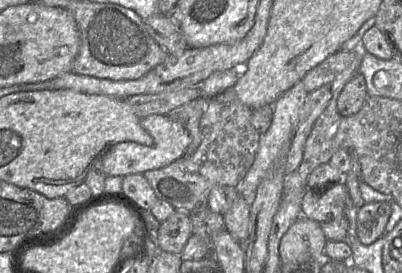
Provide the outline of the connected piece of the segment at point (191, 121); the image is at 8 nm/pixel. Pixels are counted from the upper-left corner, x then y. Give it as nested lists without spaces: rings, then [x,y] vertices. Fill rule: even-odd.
[[[200,97],[176,107],[167,115],[170,119],[181,123],[190,135],[190,144],[186,149],[184,157],[193,155],[201,144],[200,120],[207,106],[208,99]]]

